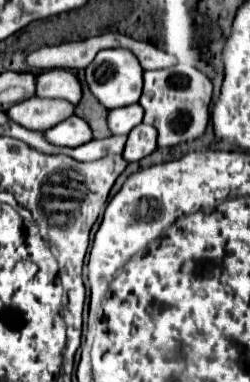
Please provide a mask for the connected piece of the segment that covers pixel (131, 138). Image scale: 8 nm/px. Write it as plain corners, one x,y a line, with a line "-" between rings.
140,123
128,135
128,141
126,141
122,157
126,161
140,161
142,157
150,155
154,149
156,149
156,129
146,125
146,123

